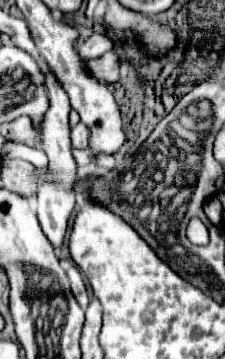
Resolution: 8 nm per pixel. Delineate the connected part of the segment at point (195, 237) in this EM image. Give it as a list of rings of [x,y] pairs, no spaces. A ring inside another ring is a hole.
[[[192,218],[188,222],[186,236],[192,244],[198,244],[198,246],[206,246],[208,244],[208,230],[198,218]]]

